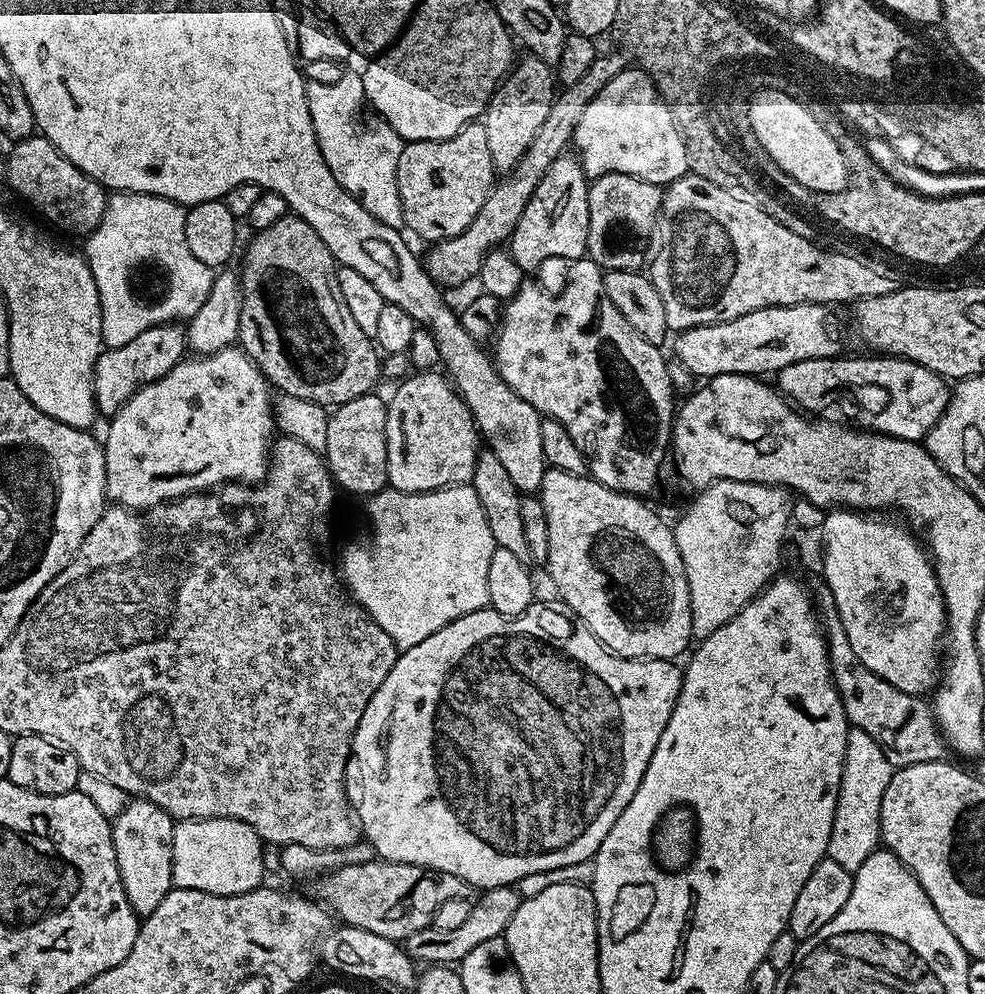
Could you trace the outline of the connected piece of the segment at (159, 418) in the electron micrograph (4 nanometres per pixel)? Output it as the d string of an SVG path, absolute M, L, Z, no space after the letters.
M229 346L211 352L208 356L197 355L196 360L185 358L174 365L170 374L158 378L154 382L141 385L135 394L116 411L107 421L108 433L102 436L102 447L106 458L106 490L105 497L113 505L129 510L147 510L155 508L163 502L169 502L189 494L206 493L217 486L239 482L249 486L255 485L268 474L270 449L274 443L274 392L268 380L260 373L259 368L239 346Z

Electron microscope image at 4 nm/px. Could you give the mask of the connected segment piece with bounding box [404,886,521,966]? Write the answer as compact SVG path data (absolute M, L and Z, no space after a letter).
M510 886L485 889L481 893L482 898L476 900L471 912L465 922L462 922L457 929L438 930L435 926L429 926L412 934L404 941L405 952L418 964L431 966L442 964L445 966L457 965L470 950L474 950L481 942L489 941L490 938L501 937L508 928L510 918L520 905L519 893Z

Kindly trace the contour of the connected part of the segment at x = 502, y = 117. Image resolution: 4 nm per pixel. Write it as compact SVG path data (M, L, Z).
M521 55L508 69L507 76L496 87L496 93L488 99L482 123L486 130L486 143L490 146L492 167L497 173L506 174L526 154L534 134L542 126L554 99L554 72L542 58Z

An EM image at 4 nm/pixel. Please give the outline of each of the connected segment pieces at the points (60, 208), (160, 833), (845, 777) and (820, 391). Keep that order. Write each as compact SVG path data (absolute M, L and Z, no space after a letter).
M33 134L18 141L8 156L4 172L8 175L9 186L54 227L72 236L87 238L102 222L109 198L104 185L78 170L78 166L67 160L46 137Z
M133 799L125 803L122 814L111 821L114 854L126 890L126 898L137 917L154 914L162 906L162 898L173 888L174 821L149 800Z
M849 727L848 745L842 766L840 789L834 810L834 822L830 830L830 842L826 853L827 859L838 862L847 872L855 874L881 847L880 815L882 814L882 794L890 786L894 769L892 763L882 754L882 746L862 730Z
M841 354L839 356L827 356L826 358L806 358L802 362L794 362L790 366L786 366L780 373L778 373L778 388L781 393L801 413L811 414L816 418L823 418L833 422L847 422L849 425L855 426L860 430L867 430L869 432L879 432L881 436L893 436L899 440L914 440L917 442L923 441L927 437L934 425L938 422L938 418L942 418L942 414L948 405L948 398L950 395L950 384L945 377L938 375L934 370L926 370L926 366L922 366L913 360L906 360L903 356L889 356L887 354L868 354L872 356L847 356Z

